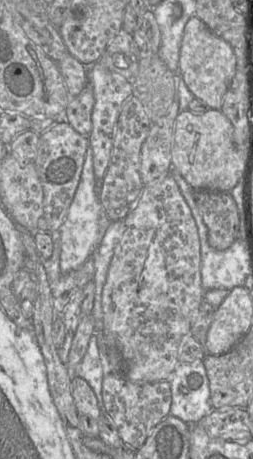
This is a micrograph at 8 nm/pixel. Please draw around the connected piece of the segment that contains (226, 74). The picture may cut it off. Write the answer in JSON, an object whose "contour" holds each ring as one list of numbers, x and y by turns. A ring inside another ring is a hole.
{"contour":[[197,16,185,25,179,54,178,73,193,96,210,109,219,109,235,75,236,56,231,46,216,36]]}

